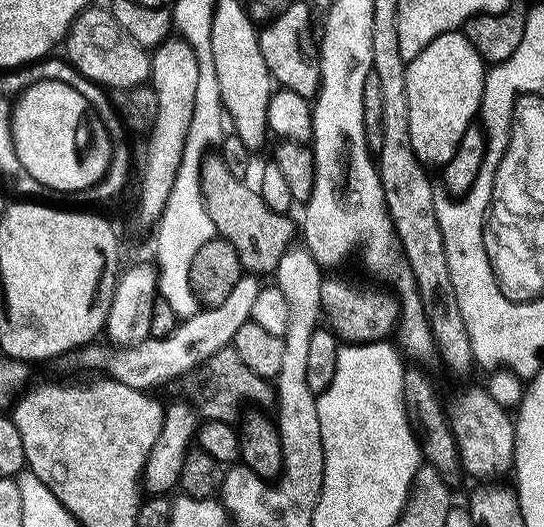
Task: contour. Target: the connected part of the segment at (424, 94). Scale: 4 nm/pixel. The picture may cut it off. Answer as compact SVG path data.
M464 33L438 37L416 60L407 64L405 83L409 95L410 137L422 164L433 163L437 169L443 169L452 162L481 114L485 76L486 64Z

